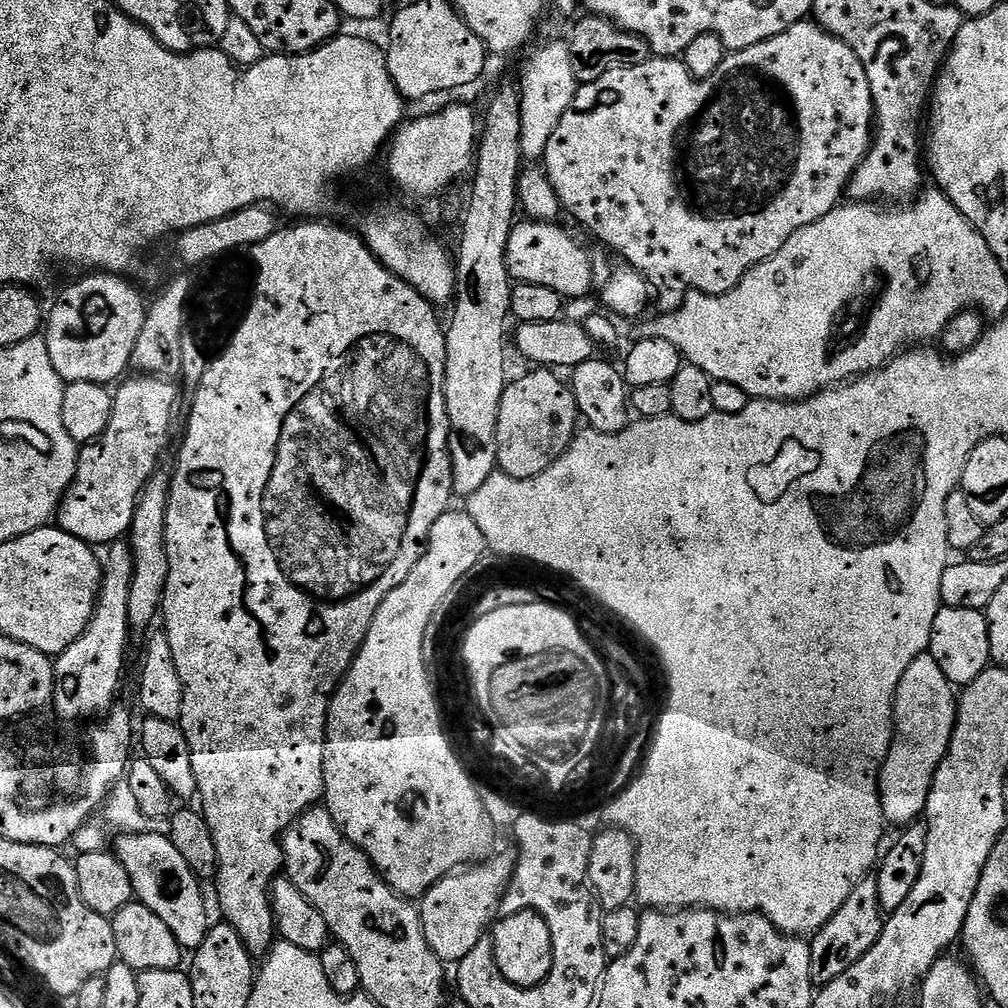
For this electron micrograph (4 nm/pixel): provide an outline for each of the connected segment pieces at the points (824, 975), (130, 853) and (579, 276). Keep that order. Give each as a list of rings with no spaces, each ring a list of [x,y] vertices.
[[[869,874],[854,886],[854,890],[850,890],[850,898],[842,902],[842,910],[838,910],[838,914],[834,914],[834,918],[830,918],[830,922],[811,937],[810,974],[813,985],[823,986],[846,974],[846,970],[850,970],[850,966],[854,966],[854,962],[862,959],[878,942],[885,919],[886,914],[878,902],[878,882],[875,875]]]
[[[156,830],[148,833],[126,833],[115,837],[114,855],[126,866],[126,874],[132,879],[132,895],[145,904],[166,926],[180,943],[181,949],[194,950],[202,946],[210,927],[208,904],[204,901],[201,881],[186,866],[182,854],[178,854],[174,842],[167,835],[160,836]]]
[[[531,218],[517,223],[506,246],[508,274],[517,284],[550,286],[550,290],[565,298],[587,296],[593,291],[592,283],[596,280],[592,256],[566,229],[558,225],[556,222]]]

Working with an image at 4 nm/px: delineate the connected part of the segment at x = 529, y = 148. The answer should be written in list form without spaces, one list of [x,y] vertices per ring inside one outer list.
[[[563,39],[538,49],[529,58],[524,77],[518,80],[522,110],[520,150],[525,161],[536,162],[543,157],[546,142],[550,142],[550,134],[554,134],[558,122],[562,122],[562,114],[566,114],[570,102],[574,102],[577,87],[574,66],[570,66],[570,50]]]

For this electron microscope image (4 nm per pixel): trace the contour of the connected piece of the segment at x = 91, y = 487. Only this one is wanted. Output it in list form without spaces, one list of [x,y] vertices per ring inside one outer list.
[[[136,374],[133,377],[133,380],[125,379],[119,385],[121,388],[115,389],[110,422],[103,436],[79,449],[76,473],[54,517],[55,523],[66,530],[66,534],[74,534],[74,538],[93,546],[111,546],[127,537],[146,482],[161,467],[160,455],[168,448],[168,439],[172,436],[172,419],[181,403],[181,389],[171,379],[147,374]]]

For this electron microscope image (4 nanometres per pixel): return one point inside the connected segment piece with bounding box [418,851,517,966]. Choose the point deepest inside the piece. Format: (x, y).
(459, 910)

